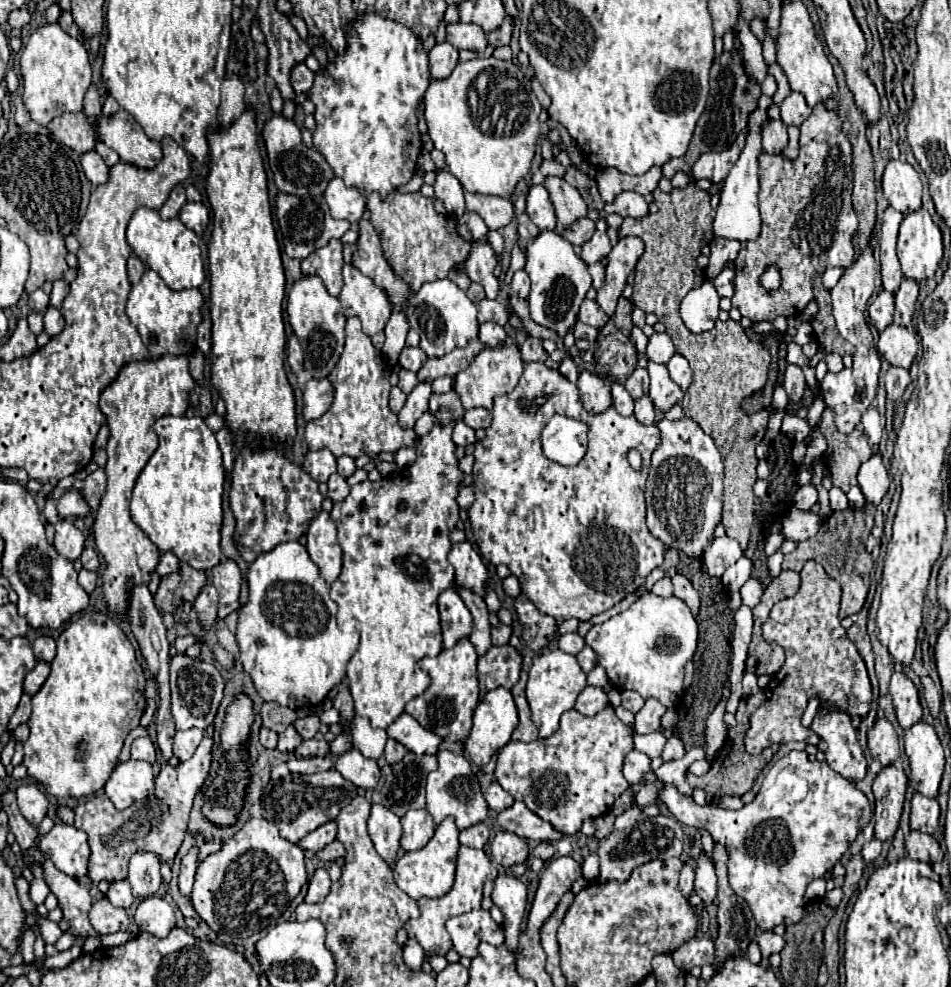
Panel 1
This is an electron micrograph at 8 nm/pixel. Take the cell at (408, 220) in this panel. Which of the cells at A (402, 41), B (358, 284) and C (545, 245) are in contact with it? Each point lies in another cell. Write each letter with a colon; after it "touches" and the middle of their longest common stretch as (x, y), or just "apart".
A: touches (381, 195)
B: apart
C: apart

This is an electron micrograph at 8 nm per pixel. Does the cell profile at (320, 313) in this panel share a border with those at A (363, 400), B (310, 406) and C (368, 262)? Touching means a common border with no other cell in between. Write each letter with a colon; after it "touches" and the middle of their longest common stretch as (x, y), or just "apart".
A: touches (341, 350)
B: touches (319, 378)
C: apart

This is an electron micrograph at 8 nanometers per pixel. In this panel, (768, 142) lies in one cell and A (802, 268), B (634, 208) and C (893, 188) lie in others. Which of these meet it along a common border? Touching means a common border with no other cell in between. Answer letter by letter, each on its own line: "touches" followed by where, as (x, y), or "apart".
A: touches (770, 153)
B: apart
C: apart

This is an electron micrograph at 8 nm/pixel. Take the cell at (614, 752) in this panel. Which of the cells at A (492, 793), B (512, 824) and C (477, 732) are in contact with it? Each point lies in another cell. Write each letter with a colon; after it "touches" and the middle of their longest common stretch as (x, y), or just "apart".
A: touches (505, 789)
B: touches (541, 817)
C: touches (503, 746)

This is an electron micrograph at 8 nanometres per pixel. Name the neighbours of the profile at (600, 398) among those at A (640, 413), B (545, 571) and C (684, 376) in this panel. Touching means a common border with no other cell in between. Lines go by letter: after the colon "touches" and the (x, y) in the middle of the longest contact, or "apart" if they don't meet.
A: apart
B: touches (583, 404)
C: apart

